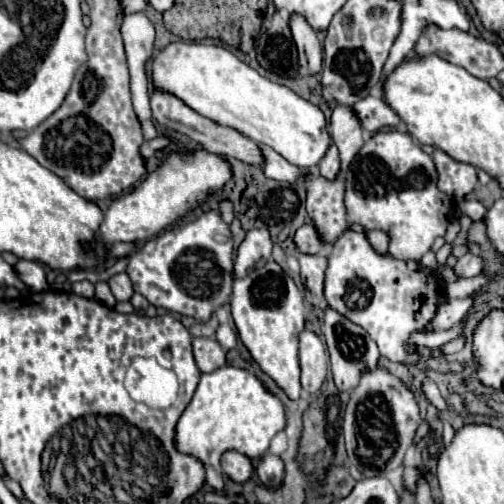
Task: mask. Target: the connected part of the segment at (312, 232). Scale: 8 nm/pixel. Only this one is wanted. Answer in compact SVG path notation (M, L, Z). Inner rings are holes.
M308 223L296 231L294 243L302 253L320 253L324 247L324 241L320 239L318 229L314 229L312 223Z

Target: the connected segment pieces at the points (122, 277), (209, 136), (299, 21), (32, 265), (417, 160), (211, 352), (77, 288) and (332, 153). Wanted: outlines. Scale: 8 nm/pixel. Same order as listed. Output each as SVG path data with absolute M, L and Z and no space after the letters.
M126 273L112 275L108 279L108 285L110 285L110 289L112 289L112 293L114 293L114 297L118 301L130 301L134 291L132 291L132 281L130 281L130 277Z
M154 89L152 95L150 95L150 107L152 107L152 115L154 119L166 127L168 131L178 131L178 133L184 133L188 135L190 139L198 141L200 145L204 145L208 151L212 153L218 153L218 155L226 155L226 157L234 157L234 159L240 159L244 163L250 163L250 165L262 165L262 157L260 157L260 149L256 147L254 141L250 141L248 137L240 135L238 131L230 129L230 127L222 127L202 115L198 115L194 109L190 109L184 101L180 101L178 97L174 97L172 93L166 93L166 91L160 91L160 89Z
M300 15L290 17L290 29L292 29L296 49L298 49L298 61L308 65L310 75L320 73L320 69L322 69L322 45L318 41L316 31Z
M20 259L18 265L14 265L14 271L18 273L18 277L36 293L42 293L48 289L48 283L46 283L46 273L44 273L44 267L36 261L26 261L26 259Z
M378 131L354 157L344 185L348 221L364 229L382 229L392 241L388 253L396 259L420 261L436 237L444 237L452 217L452 199L438 189L434 159L400 131Z
M198 337L192 341L194 347L194 359L202 373L212 373L218 367L226 365L226 351L218 345L216 339Z
M78 281L78 283L72 283L72 291L74 291L78 297L94 299L94 283L90 283L90 281Z
M330 145L328 153L324 155L324 159L322 159L320 165L316 167L316 171L318 171L318 175L322 175L322 177L328 179L328 181L338 179L338 173L340 173L340 157L338 157L336 145Z

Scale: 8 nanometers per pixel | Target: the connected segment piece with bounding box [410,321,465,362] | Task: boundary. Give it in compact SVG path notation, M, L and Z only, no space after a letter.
M462 321L452 328L448 330L443 330L440 332L431 332L431 333L414 333L412 337L410 337L410 345L418 345L419 347L427 347L430 349L432 355L439 361L439 362L446 362L448 355L444 356L441 347L446 344L447 342L458 338L462 330L464 328L465 322Z

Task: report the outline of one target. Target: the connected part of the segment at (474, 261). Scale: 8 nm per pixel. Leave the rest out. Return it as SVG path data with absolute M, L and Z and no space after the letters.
M472 253L460 257L458 263L454 265L458 277L476 277L478 273L484 271L484 267L486 267L486 261L478 255L472 255Z

